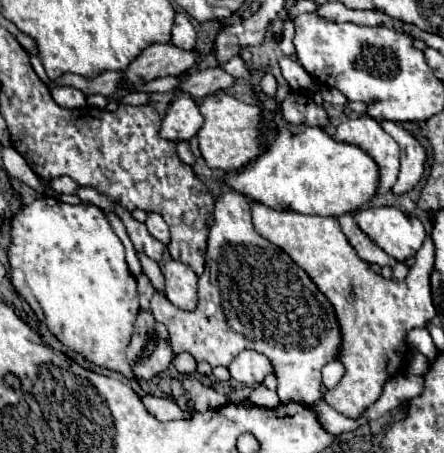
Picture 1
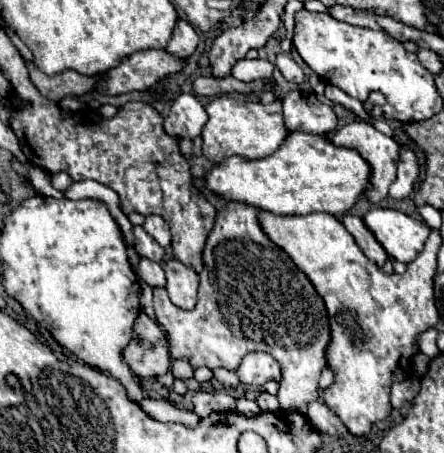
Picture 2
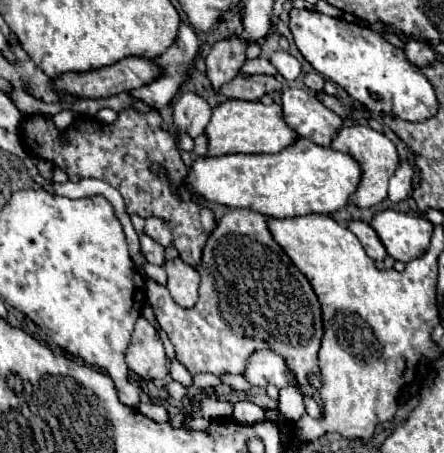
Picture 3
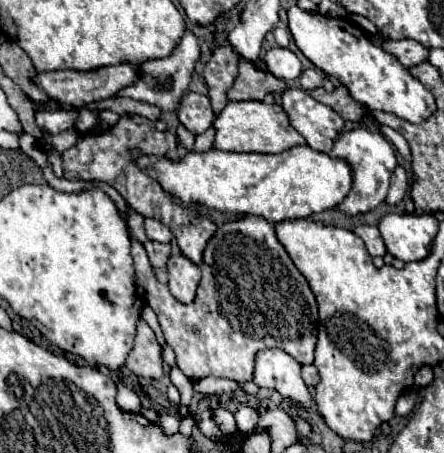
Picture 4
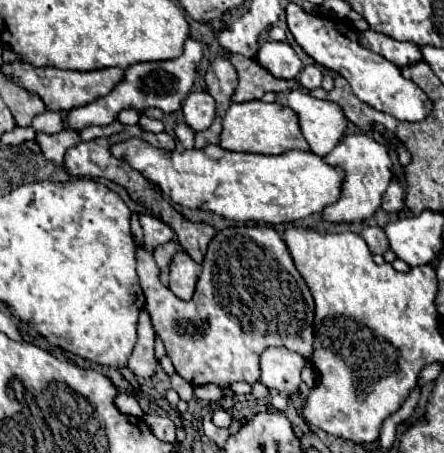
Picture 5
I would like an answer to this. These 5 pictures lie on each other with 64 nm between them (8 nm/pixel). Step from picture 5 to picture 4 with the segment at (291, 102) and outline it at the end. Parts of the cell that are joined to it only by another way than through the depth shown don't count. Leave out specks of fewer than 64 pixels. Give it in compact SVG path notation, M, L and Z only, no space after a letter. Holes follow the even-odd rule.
M288 88L282 94L282 106L290 116L292 126L306 138L306 144L328 154L334 146L334 140L344 128L344 120L330 106L314 100L302 88Z

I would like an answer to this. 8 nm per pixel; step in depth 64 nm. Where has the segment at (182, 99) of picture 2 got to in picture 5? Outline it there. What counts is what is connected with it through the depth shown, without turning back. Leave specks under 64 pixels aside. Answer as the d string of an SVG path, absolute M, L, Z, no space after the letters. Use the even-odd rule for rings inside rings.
M190 92L182 104L184 120L194 130L206 130L216 118L216 102L208 92Z

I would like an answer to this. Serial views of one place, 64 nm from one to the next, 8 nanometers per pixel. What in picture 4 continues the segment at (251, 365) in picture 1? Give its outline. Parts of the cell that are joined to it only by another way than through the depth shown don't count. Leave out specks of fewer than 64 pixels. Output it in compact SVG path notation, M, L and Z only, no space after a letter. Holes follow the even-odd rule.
M268 348L256 354L254 382L260 388L278 390L284 398L298 400L306 410L312 408L312 396L300 376L300 364L284 350Z

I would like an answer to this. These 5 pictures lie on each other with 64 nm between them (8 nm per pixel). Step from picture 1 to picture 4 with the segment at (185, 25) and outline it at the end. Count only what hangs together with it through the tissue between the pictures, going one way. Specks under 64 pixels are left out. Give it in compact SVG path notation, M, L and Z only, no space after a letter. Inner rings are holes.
M186 30L182 42L176 46L176 50L172 52L172 56L160 58L160 60L142 62L138 66L138 78L136 78L136 82L130 84L130 86L126 86L126 88L122 88L116 96L140 100L140 102L148 102L148 104L158 106L162 112L172 112L180 104L180 98L186 94L186 88L188 88L188 84L192 80L194 64L196 64L198 58L200 58L198 38L190 30Z

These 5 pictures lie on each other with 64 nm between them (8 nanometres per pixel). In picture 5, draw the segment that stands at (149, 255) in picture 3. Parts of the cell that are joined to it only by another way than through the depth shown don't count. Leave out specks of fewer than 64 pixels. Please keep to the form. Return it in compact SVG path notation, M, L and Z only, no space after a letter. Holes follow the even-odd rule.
M168 242L168 244L162 244L160 248L154 250L154 260L158 264L158 268L162 272L168 272L168 264L172 260L172 256L176 254L176 244L174 242Z

